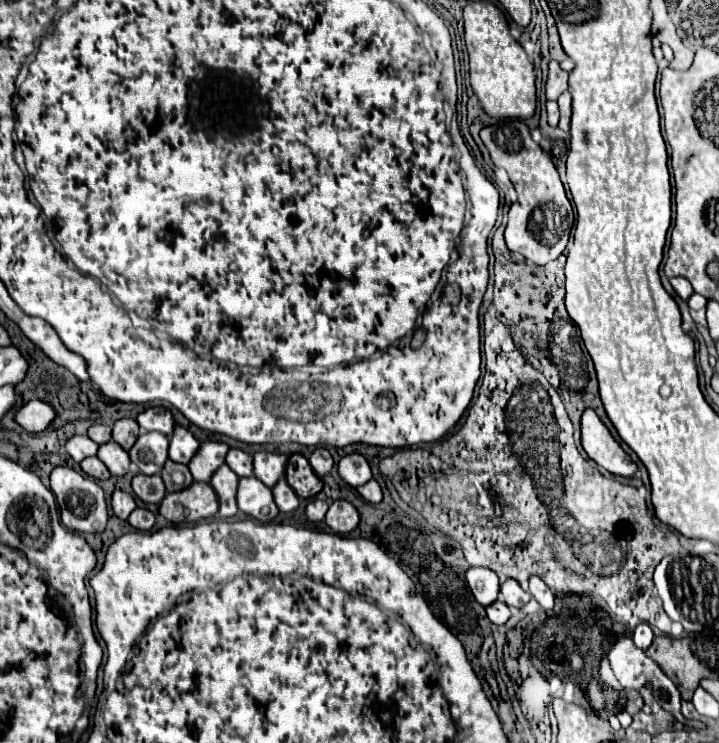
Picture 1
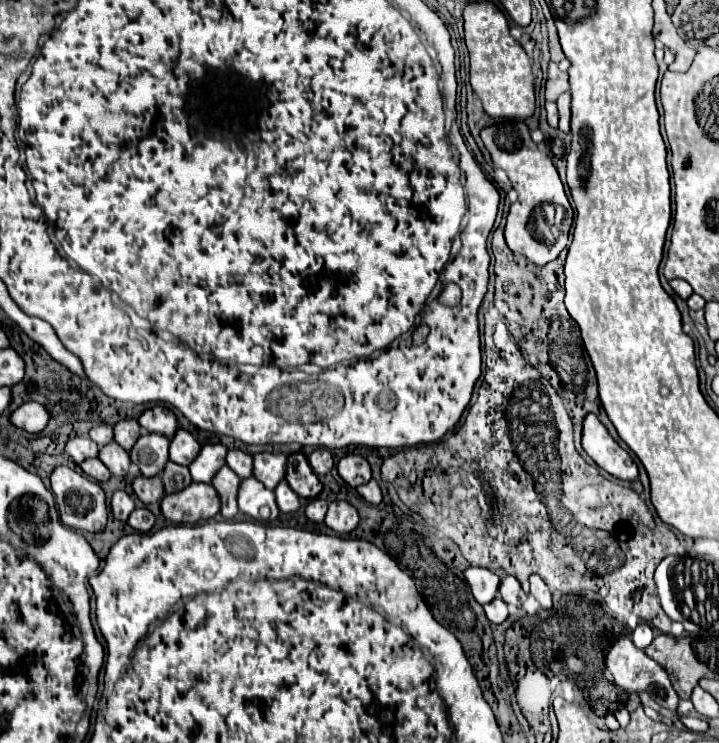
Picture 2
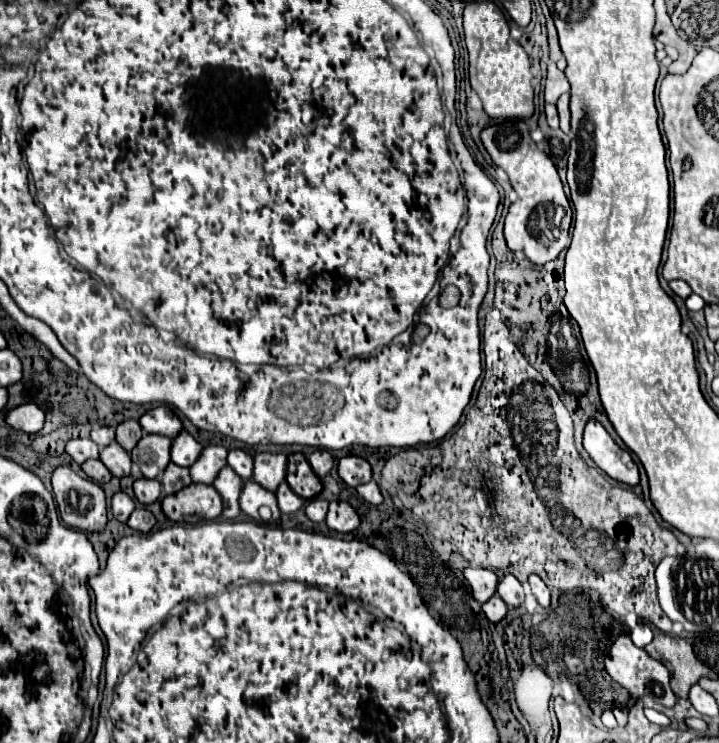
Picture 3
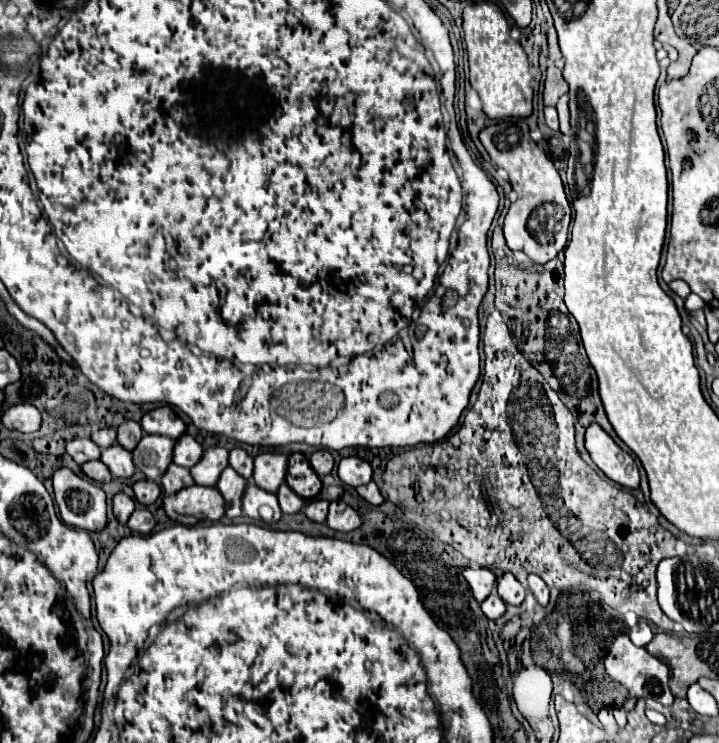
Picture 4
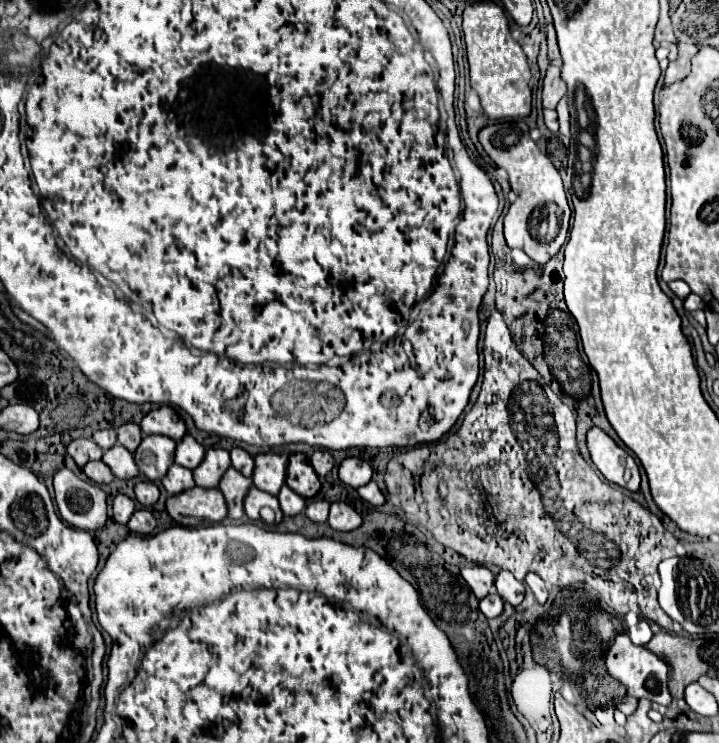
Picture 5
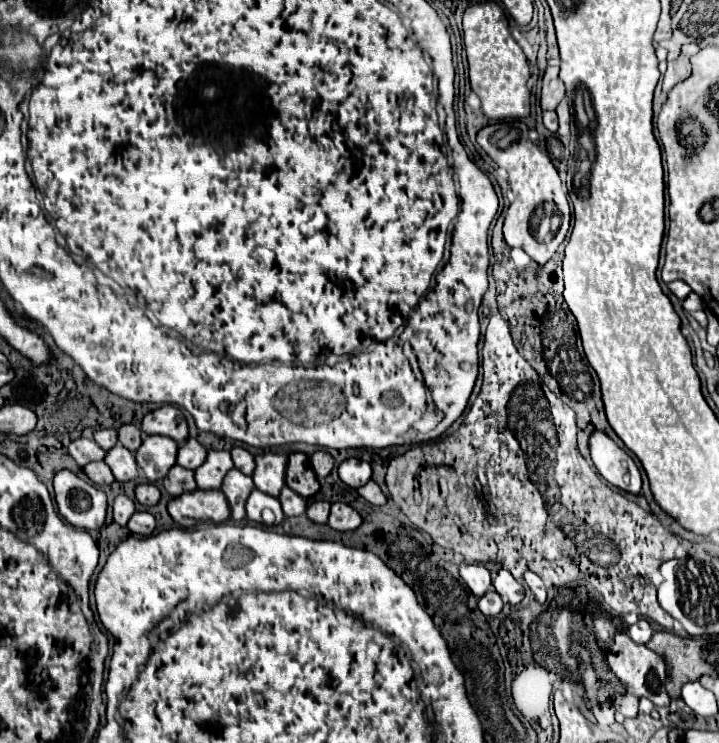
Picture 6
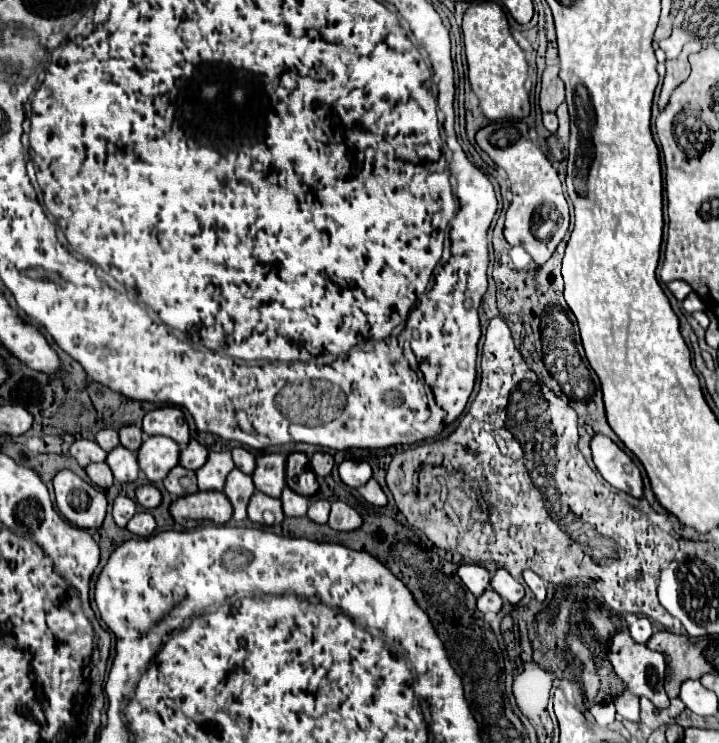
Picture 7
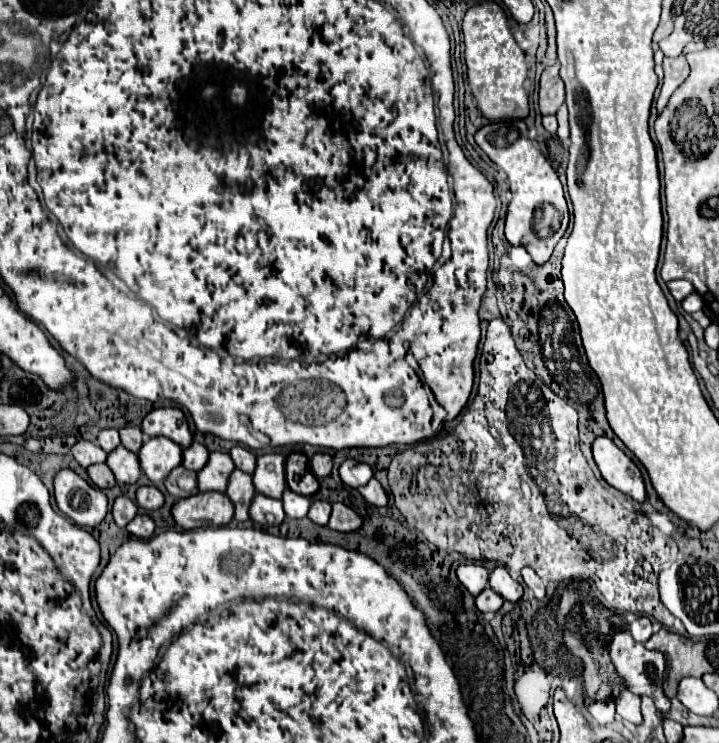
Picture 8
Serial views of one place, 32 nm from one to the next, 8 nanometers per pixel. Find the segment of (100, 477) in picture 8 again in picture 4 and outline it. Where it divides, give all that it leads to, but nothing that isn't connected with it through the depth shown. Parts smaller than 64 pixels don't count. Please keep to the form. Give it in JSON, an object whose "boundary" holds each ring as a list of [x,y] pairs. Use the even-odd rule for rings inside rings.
{"boundary":[[[90,460],[90,462],[86,462],[86,464],[82,466],[82,470],[84,470],[84,474],[86,474],[88,478],[92,478],[92,480],[98,482],[98,484],[104,484],[104,482],[110,482],[110,480],[112,480],[110,470],[108,470],[100,460]]]}

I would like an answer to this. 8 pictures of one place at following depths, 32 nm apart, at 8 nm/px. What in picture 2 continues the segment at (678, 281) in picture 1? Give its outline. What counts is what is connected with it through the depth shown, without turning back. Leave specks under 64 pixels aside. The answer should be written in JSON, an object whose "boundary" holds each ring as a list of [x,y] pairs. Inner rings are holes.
{"boundary":[[[674,278],[674,280],[670,280],[670,286],[672,286],[672,290],[674,290],[682,300],[688,300],[690,294],[694,292],[692,286],[690,286],[686,280],[682,280],[682,278]]]}

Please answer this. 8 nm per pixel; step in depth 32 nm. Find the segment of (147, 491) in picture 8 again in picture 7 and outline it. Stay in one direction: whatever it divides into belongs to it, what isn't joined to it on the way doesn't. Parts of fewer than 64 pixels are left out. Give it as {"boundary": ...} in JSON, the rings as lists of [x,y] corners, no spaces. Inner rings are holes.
{"boundary":[[[144,484],[144,486],[138,486],[136,488],[136,500],[144,506],[144,508],[156,508],[162,500],[162,494],[156,486],[152,484]]]}

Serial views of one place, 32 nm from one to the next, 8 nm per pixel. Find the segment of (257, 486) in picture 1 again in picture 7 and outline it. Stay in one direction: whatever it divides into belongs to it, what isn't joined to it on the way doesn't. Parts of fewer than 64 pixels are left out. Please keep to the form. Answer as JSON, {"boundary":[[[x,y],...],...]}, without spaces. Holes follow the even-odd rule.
{"boundary":[[[254,492],[254,494],[252,494],[252,498],[250,498],[250,502],[248,502],[248,518],[250,518],[252,522],[264,524],[264,520],[262,520],[262,512],[264,512],[264,510],[274,512],[276,522],[278,522],[278,524],[284,520],[282,504],[280,504],[280,500],[278,500],[278,498],[270,498],[270,496],[262,494],[262,492]]]}

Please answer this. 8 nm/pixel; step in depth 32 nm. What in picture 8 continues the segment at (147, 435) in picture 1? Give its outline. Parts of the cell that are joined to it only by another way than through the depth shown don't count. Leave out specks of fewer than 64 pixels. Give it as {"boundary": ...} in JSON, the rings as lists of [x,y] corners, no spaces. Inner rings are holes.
{"boundary":[[[146,438],[140,452],[140,468],[150,478],[150,482],[164,480],[172,468],[182,462],[182,448],[170,438]]]}

